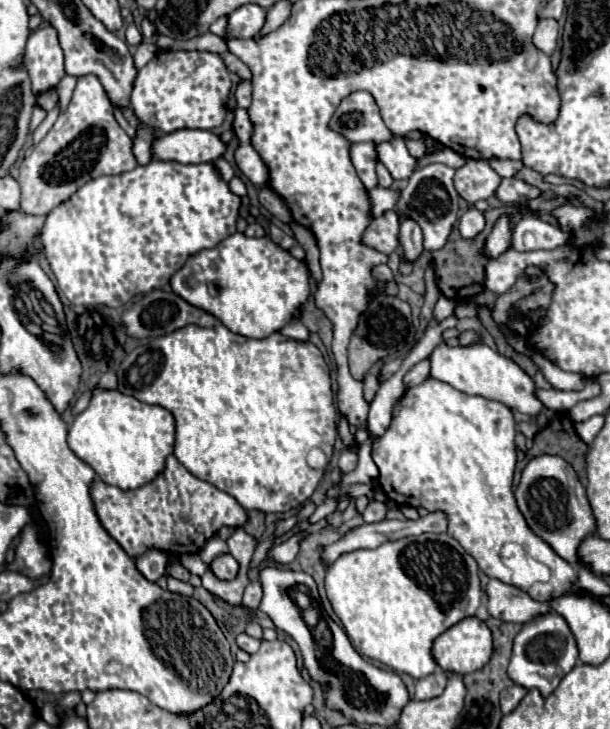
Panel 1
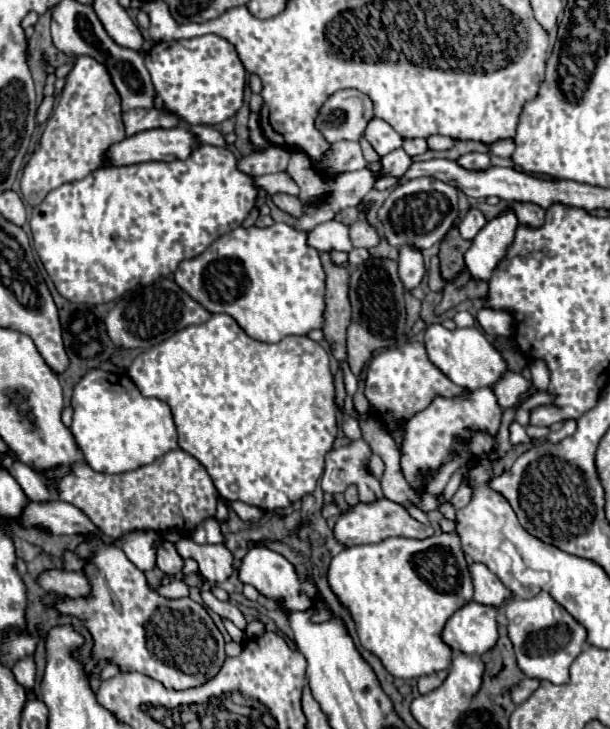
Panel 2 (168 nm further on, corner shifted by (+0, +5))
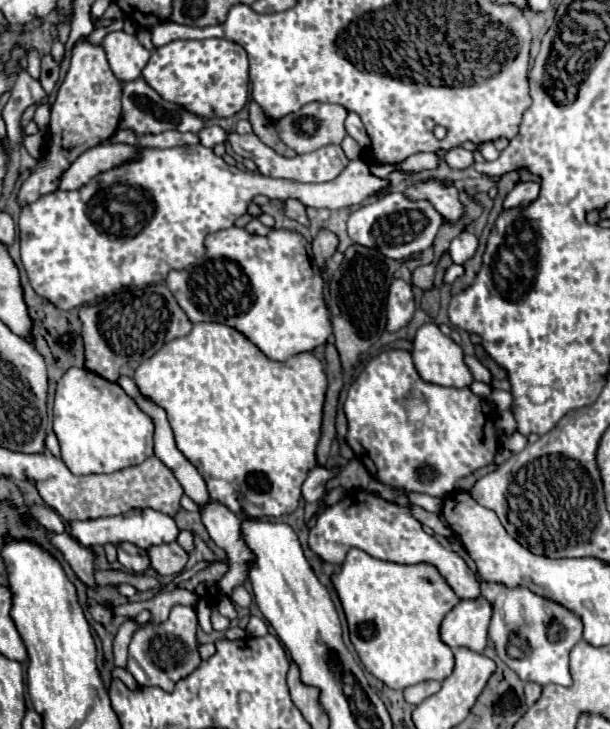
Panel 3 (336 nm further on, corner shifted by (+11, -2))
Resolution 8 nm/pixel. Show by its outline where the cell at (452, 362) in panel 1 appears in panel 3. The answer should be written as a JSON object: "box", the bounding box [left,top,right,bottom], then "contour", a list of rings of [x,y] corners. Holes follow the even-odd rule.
{"box":[412,324,474,388],"contour":[[[424,324],[418,328],[412,342],[412,358],[418,374],[426,382],[438,386],[452,386],[452,388],[468,388],[474,382],[474,376],[464,362],[462,348],[450,336],[444,336],[436,324]]]}

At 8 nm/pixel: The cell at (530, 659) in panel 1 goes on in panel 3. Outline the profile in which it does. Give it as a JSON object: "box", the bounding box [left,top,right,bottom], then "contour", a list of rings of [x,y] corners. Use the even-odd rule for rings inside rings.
{"box":[482,584,582,686],"contour":[[[482,584],[482,596],[492,604],[492,622],[488,636],[496,646],[496,652],[508,668],[512,668],[520,680],[536,684],[572,686],[568,672],[568,654],[572,646],[582,640],[580,620],[560,604],[554,604],[542,596],[536,596],[528,588],[506,588],[500,584]]]}

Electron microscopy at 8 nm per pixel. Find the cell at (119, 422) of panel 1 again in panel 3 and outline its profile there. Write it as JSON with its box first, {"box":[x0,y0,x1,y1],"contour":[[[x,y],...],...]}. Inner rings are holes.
{"box":[54,368,154,476],"contour":[[[70,368],[70,370],[58,380],[58,386],[56,386],[56,400],[54,400],[54,432],[56,432],[58,442],[60,442],[62,460],[64,460],[64,464],[70,468],[72,474],[82,474],[82,476],[88,476],[88,474],[112,474],[112,472],[118,472],[118,470],[122,470],[122,468],[136,466],[136,464],[144,462],[146,458],[154,456],[154,424],[152,424],[152,418],[150,418],[146,412],[140,412],[140,406],[138,406],[116,382],[104,380],[102,376],[90,372],[88,368]]]}

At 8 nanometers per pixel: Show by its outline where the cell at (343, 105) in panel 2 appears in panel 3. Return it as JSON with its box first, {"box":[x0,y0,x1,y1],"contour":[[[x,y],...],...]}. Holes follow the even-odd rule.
{"box":[274,102,348,154],"contour":[[[312,102],[312,104],[306,104],[304,108],[300,108],[298,114],[294,112],[290,116],[284,116],[274,126],[286,146],[296,150],[298,154],[306,154],[306,152],[314,152],[314,150],[328,146],[328,144],[340,144],[346,136],[346,128],[344,128],[346,118],[348,118],[348,110],[340,104]]]}

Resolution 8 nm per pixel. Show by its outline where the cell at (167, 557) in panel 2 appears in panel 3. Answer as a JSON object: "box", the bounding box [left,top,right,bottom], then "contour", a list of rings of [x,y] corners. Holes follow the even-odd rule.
{"box":[116,542,150,574],"contour":[[[130,542],[118,544],[116,550],[118,550],[118,562],[120,562],[126,570],[136,572],[136,574],[144,574],[146,570],[150,570],[148,552],[146,552],[146,550],[136,548],[136,546],[130,544]]]}

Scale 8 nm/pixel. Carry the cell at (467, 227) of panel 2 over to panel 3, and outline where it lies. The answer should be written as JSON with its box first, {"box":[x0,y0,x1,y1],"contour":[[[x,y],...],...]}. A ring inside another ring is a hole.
{"box":[450,230,478,264],"contour":[[[464,230],[460,236],[456,236],[452,240],[452,244],[450,244],[450,256],[452,256],[452,260],[456,264],[464,264],[468,258],[474,256],[476,248],[478,248],[478,238],[472,232]]]}

